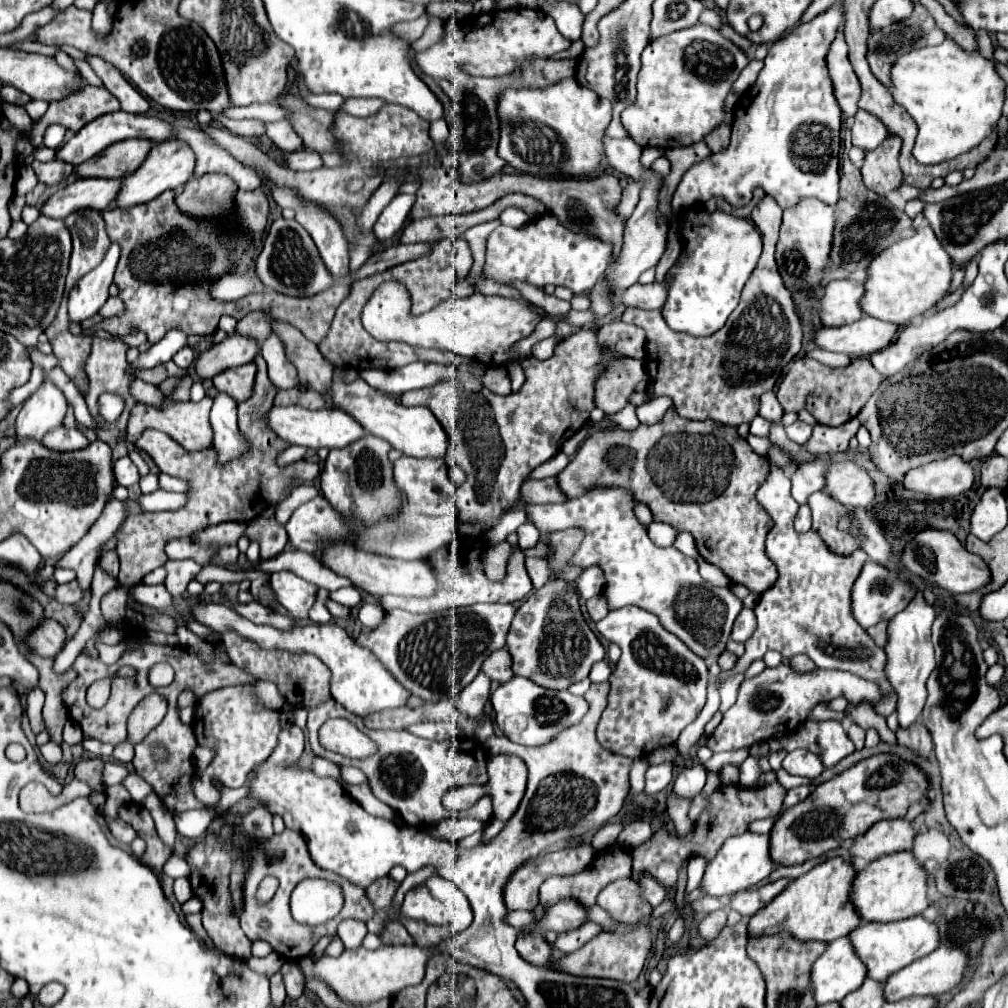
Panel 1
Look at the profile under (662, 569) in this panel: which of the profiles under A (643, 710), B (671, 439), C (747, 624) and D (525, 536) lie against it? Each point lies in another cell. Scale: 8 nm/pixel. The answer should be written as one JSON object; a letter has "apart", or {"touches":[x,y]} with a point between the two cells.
{"A":{"touches":[633,604]},"B":{"touches":[606,487]},"C":{"touches":[735,620]},"D":{"touches":[538,534]}}

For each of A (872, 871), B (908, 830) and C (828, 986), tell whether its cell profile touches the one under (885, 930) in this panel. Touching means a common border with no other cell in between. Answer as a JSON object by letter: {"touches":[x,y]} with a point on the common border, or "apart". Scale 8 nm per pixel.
{"A":{"touches":[892,920]},"B":"apart","C":{"touches":[857,955]}}

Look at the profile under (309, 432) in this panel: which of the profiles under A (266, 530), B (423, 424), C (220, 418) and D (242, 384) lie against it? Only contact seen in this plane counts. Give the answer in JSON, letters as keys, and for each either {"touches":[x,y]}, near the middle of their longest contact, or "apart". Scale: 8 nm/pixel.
{"A":"apart","B":{"touches":[354,417]},"C":"apart","D":"apart"}

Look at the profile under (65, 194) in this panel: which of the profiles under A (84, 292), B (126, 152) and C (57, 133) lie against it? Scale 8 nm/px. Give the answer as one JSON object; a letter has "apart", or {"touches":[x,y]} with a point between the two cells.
{"A":"apart","B":{"touches":[100,177]},"C":"apart"}

